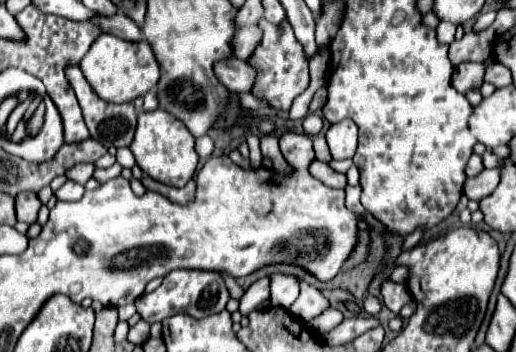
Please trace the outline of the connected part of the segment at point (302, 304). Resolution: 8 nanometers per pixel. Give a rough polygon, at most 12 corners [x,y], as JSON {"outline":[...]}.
{"outline":[[297,279],[301,293],[289,313],[309,321],[329,301],[307,281]]}

